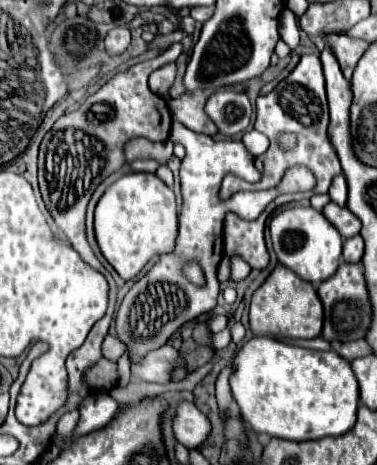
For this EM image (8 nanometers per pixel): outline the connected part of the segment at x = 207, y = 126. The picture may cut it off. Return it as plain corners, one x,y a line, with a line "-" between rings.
199,90
197,94
183,92
179,98
169,102
173,118
179,120
183,126
187,126
193,132
215,136
219,130
217,130
215,122
205,114
205,102
213,92
217,92
217,90
209,90
209,94
205,94
205,90

